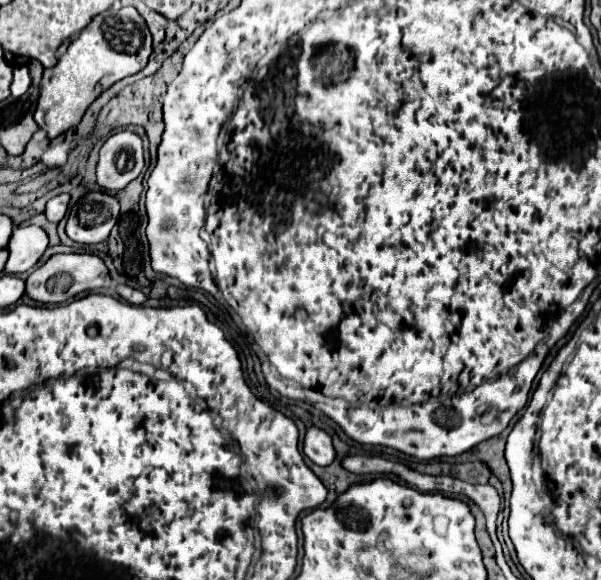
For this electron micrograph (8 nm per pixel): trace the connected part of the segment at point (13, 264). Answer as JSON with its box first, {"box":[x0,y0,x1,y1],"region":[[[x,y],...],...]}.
{"box":[5,226,49,276],"region":[[[39,226],[13,228],[13,236],[9,238],[7,244],[9,260],[5,264],[5,272],[11,276],[29,272],[47,250],[47,244],[49,244],[47,234]]]}

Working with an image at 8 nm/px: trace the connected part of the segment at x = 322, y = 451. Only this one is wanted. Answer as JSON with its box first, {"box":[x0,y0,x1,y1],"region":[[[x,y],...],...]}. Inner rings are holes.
{"box":[303,426,335,466],"region":[[[315,426],[309,428],[305,434],[303,452],[317,466],[329,466],[335,460],[335,450],[333,450],[329,434],[321,428],[315,428]]]}

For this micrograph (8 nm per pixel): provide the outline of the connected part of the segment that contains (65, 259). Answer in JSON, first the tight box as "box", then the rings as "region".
{"box":[25,254,113,304],"region":[[[55,254],[25,280],[25,294],[39,304],[63,304],[81,292],[113,286],[103,260],[93,254]]]}

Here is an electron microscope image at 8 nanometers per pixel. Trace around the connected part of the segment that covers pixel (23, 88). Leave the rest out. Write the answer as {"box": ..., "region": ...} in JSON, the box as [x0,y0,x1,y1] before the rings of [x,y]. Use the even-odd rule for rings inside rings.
{"box":[11,65,31,98],"region":[[[27,65],[15,66],[13,69],[13,84],[11,84],[11,96],[19,98],[29,89],[31,78],[29,78],[29,68]]]}

